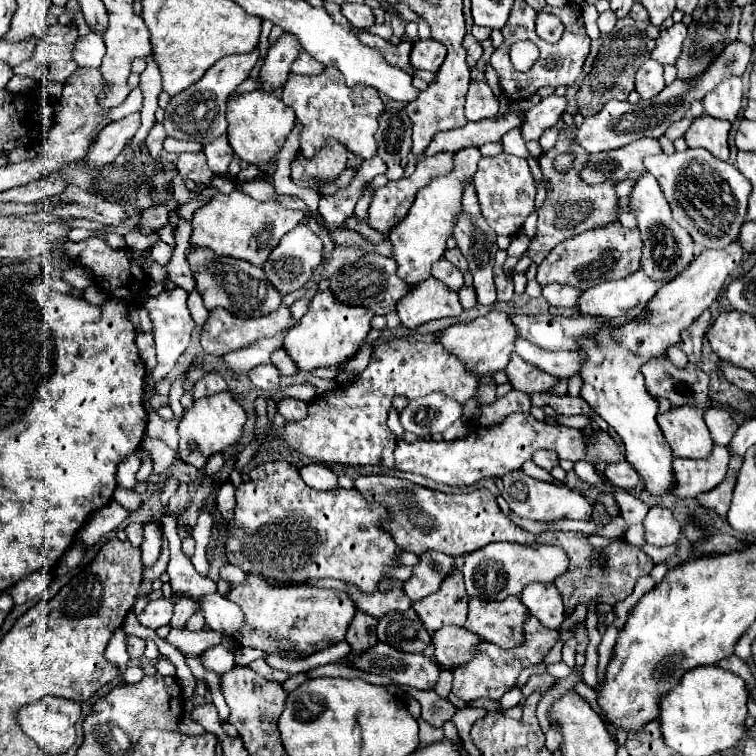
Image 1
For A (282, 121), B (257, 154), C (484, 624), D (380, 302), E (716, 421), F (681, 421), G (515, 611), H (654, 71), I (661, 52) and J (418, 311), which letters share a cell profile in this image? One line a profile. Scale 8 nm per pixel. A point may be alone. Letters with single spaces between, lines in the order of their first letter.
A B
C G
D
E
F
H
I
J

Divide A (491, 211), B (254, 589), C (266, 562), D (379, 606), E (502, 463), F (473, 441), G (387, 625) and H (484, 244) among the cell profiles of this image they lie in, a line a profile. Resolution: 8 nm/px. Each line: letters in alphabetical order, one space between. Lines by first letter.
A
B
C
D
E F
G
H

